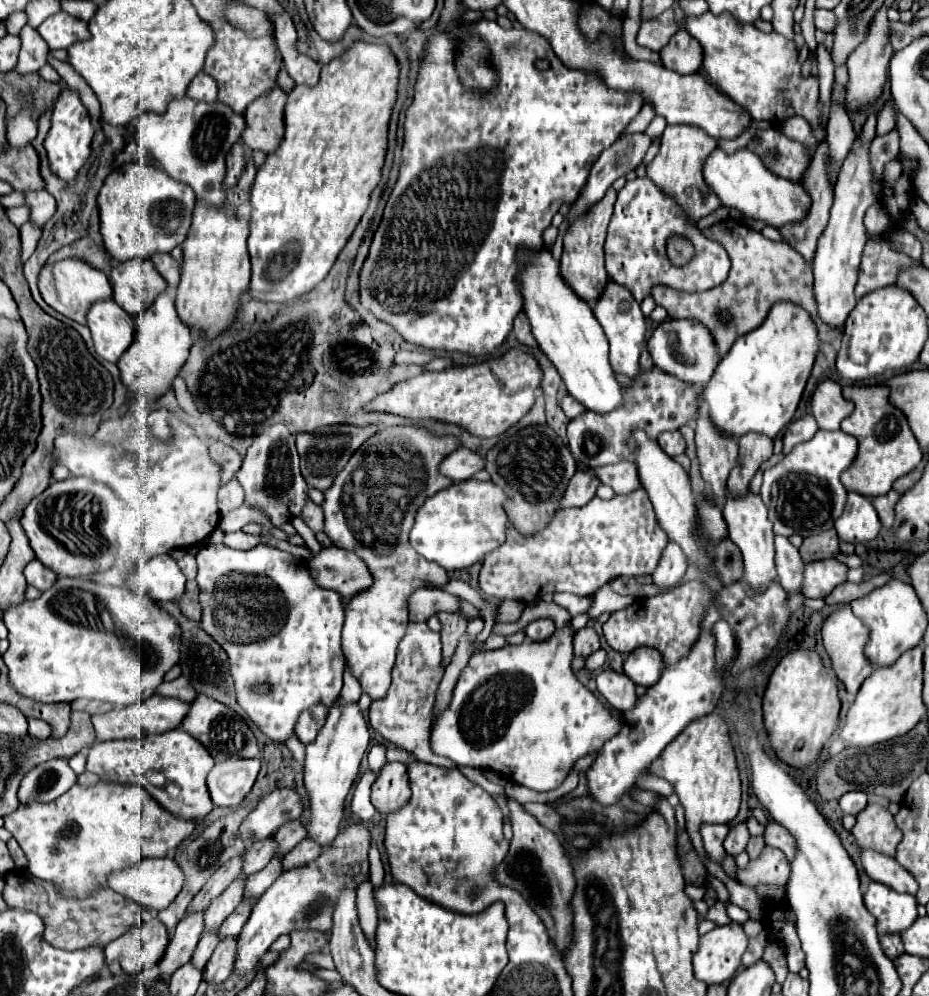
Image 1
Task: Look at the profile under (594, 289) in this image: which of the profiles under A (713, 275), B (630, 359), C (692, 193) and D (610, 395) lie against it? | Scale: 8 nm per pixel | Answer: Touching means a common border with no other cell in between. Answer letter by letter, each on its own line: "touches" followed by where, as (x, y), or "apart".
A: touches (605, 238)
B: touches (602, 293)
C: apart
D: touches (571, 289)

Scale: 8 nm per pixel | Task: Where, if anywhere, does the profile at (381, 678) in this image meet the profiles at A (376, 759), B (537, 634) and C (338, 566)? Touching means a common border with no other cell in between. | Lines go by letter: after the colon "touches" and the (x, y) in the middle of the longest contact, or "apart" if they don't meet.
A: apart
B: apart
C: touches (366, 566)

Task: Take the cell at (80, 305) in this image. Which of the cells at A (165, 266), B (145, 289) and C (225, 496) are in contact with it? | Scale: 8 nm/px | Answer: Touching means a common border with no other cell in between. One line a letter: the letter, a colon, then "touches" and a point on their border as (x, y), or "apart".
A: apart
B: touches (110, 283)
C: apart

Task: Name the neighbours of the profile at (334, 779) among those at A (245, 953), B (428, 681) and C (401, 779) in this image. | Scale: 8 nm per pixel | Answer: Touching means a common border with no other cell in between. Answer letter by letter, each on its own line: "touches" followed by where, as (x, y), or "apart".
A: touches (334, 839)
B: touches (367, 722)
C: apart

